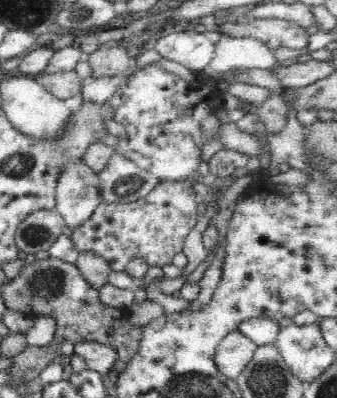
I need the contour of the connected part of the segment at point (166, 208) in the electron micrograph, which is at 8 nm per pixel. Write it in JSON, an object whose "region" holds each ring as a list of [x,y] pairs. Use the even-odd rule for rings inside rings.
{"region":[[[166,181],[160,182],[146,198],[139,201],[103,202],[85,225],[71,229],[69,235],[80,253],[93,251],[99,254],[109,261],[112,271],[125,271],[135,257],[145,259],[149,268],[163,268],[184,249],[185,238],[197,225],[200,215],[201,206],[193,183]]]}

